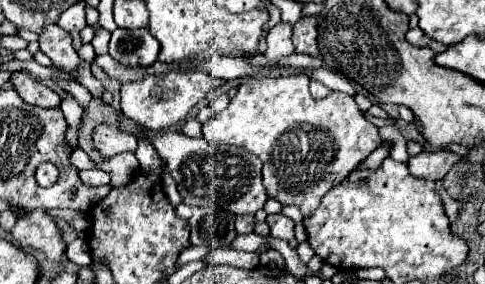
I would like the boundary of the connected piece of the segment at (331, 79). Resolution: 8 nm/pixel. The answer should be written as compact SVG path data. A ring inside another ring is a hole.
M323 67L310 69L310 72L312 79L322 82L332 91L340 91L352 97L356 94L352 81L341 73L326 70Z

